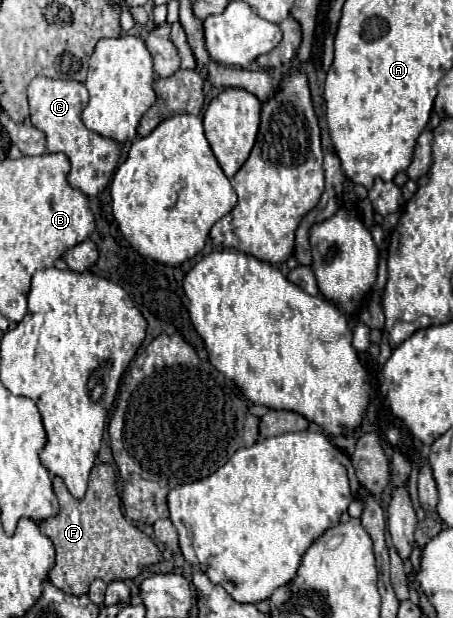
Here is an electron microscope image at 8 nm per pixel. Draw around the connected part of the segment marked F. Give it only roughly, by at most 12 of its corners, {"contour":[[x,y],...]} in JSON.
{"contour":[[113,466],[83,500],[53,478],[61,510],[39,528],[57,560],[49,582],[87,594],[163,560],[123,516]]}

